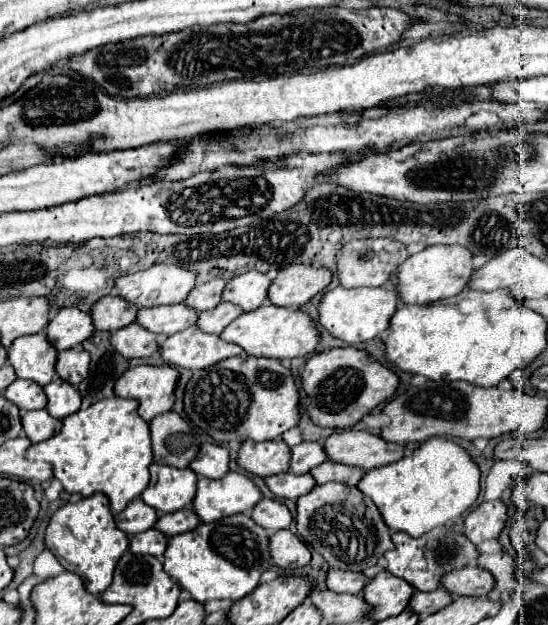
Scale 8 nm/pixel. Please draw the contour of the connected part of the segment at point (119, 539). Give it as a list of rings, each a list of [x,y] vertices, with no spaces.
[[[93,494],[91,498],[83,498],[75,504],[63,504],[51,514],[45,528],[45,548],[55,554],[65,570],[81,576],[85,590],[95,596],[105,592],[111,584],[111,574],[115,570],[115,564],[119,562],[119,556],[123,556],[123,552],[127,550],[127,544],[129,538],[125,532],[119,532],[115,528],[109,500],[103,494]]]

